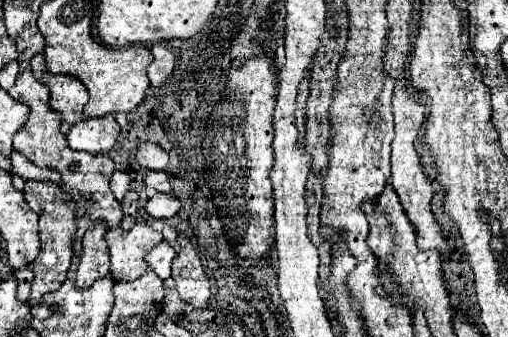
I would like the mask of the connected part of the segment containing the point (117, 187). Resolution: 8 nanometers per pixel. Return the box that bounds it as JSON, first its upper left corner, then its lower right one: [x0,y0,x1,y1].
[110,172,130,202]

